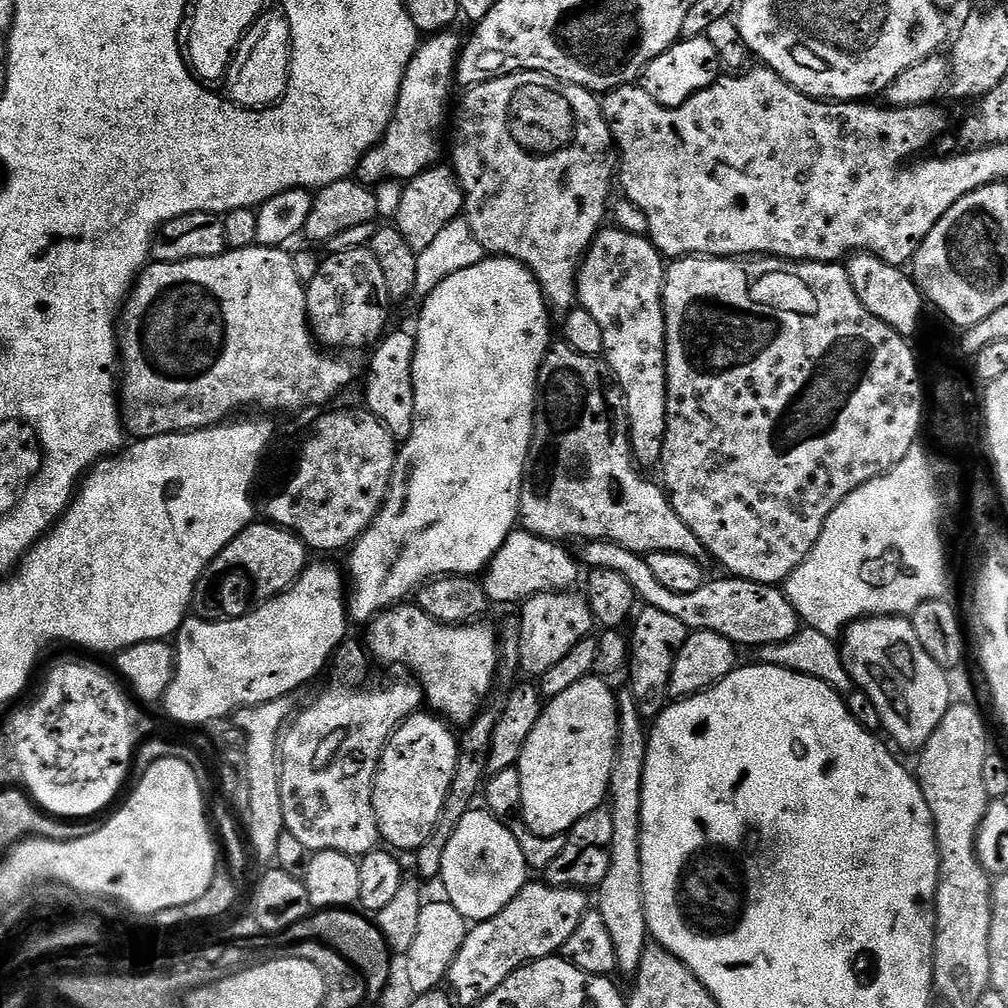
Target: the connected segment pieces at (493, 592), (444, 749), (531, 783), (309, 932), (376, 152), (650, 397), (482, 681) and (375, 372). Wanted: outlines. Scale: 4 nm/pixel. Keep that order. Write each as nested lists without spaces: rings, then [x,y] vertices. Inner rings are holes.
[[[514,530],[502,542],[498,554],[482,573],[482,583],[491,603],[523,603],[542,592],[567,592],[575,589],[576,579],[582,576],[577,557],[567,552],[563,543],[535,536],[533,532]]]
[[[421,710],[415,712],[413,716],[409,716],[407,720],[403,720],[396,727],[396,733],[388,739],[388,745],[384,747],[384,753],[376,771],[374,794],[372,795],[374,818],[378,822],[380,839],[389,849],[401,848],[402,851],[412,854],[426,842],[426,838],[430,838],[444,809],[450,782],[454,782],[457,762],[457,733],[439,715],[428,710]]]
[[[595,674],[582,678],[570,686],[570,690],[565,690],[563,694],[558,694],[558,698],[547,701],[546,707],[541,711],[538,722],[534,730],[530,730],[530,738],[526,738],[526,746],[520,755],[520,810],[523,815],[526,826],[534,834],[539,836],[559,836],[563,837],[573,828],[586,814],[598,810],[609,799],[608,787],[612,777],[612,767],[616,761],[616,740],[620,737],[620,709],[618,707],[617,693],[612,693],[612,688],[607,679],[601,678]]]
[[[322,908],[313,911],[307,918],[286,929],[282,933],[282,940],[284,944],[301,944],[313,940],[315,944],[324,944],[346,958],[346,962],[353,964],[362,974],[364,984],[368,987],[369,1001],[379,1001],[388,988],[393,953],[389,952],[386,938],[382,938],[375,923],[359,911],[352,908]]]
[[[452,30],[435,33],[416,49],[403,76],[395,113],[384,138],[359,162],[356,178],[360,183],[378,186],[391,180],[407,182],[439,161],[442,134],[454,89],[456,60],[462,47],[461,36],[454,33]]]
[[[605,226],[588,247],[576,273],[576,299],[579,307],[598,322],[602,330],[602,359],[608,365],[619,391],[622,393],[624,411],[628,417],[628,438],[632,441],[632,455],[637,465],[659,465],[664,435],[666,434],[666,402],[668,379],[666,378],[666,322],[664,321],[665,257],[647,235],[625,232],[619,226]]]
[[[401,602],[379,613],[367,625],[366,648],[373,661],[413,668],[427,707],[449,725],[467,726],[485,707],[487,696],[494,692],[496,667],[500,664],[497,629],[484,623],[443,624],[430,618],[415,603]]]
[[[389,331],[371,349],[372,361],[366,364],[368,381],[364,384],[364,400],[367,411],[372,413],[382,426],[386,426],[389,434],[397,442],[410,438],[414,430],[414,354],[416,353],[416,337],[411,331]]]

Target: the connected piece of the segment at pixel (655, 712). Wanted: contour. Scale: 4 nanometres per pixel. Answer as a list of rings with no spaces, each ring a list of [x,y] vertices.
[[[647,606],[639,609],[631,628],[632,689],[630,689],[630,695],[636,701],[636,709],[639,710],[641,717],[655,718],[664,711],[669,703],[668,683],[672,677],[676,655],[680,653],[682,646],[687,642],[690,629],[682,626],[682,622],[678,622],[678,618],[673,618],[663,610],[654,610]]]

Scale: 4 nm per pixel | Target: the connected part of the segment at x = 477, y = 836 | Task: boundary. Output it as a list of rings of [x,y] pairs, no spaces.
[[[487,810],[467,812],[458,822],[446,854],[442,854],[442,870],[438,877],[444,883],[443,895],[448,903],[469,922],[494,918],[530,880],[530,869],[522,854],[522,846],[510,830]]]

